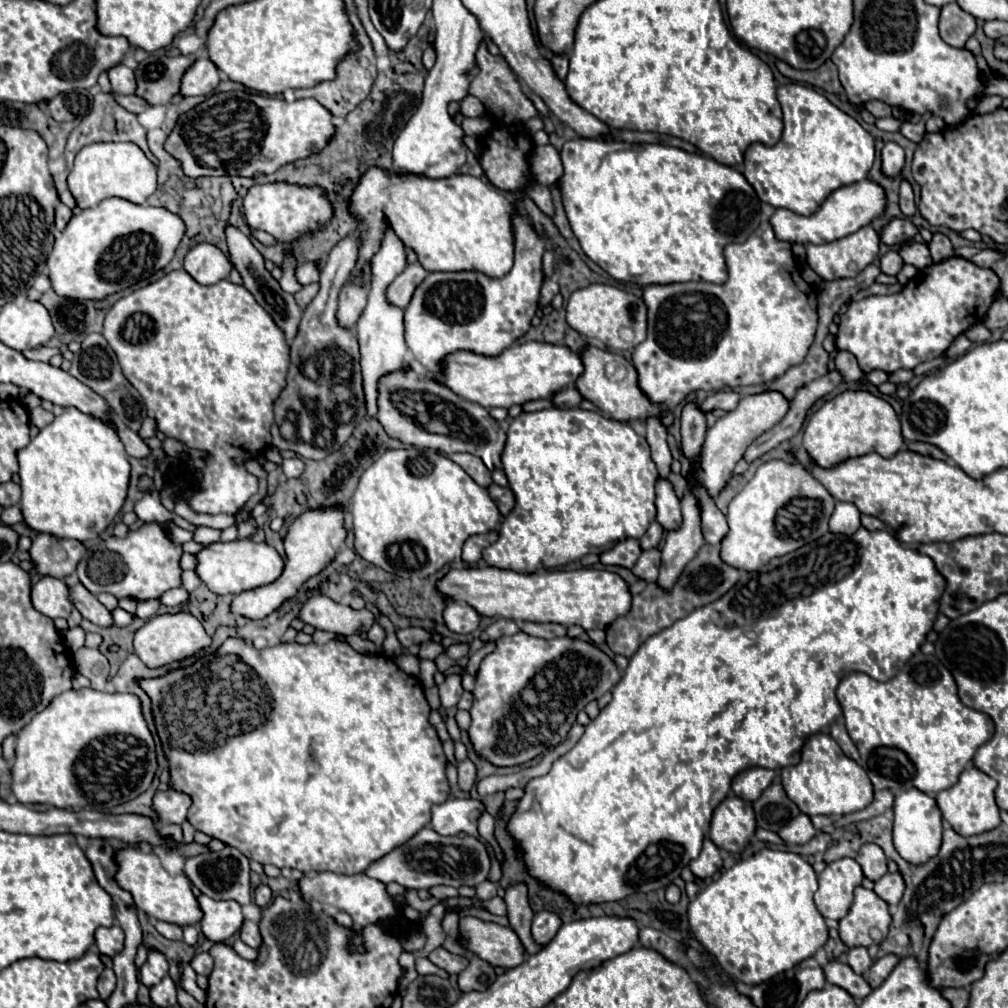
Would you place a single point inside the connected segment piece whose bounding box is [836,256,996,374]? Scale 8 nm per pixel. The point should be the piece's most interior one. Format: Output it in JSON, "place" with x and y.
{"place":[886,333]}

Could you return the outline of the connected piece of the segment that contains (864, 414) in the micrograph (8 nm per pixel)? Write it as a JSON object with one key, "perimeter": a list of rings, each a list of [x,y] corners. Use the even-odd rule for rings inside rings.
{"perimeter":[[[842,392],[834,400],[826,402],[816,414],[812,414],[802,446],[810,460],[820,468],[834,468],[850,458],[858,458],[876,452],[884,458],[894,456],[904,444],[900,422],[892,406],[870,392]]]}

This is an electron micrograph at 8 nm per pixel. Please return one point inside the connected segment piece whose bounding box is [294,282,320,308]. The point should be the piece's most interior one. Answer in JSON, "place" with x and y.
{"place":[304,297]}

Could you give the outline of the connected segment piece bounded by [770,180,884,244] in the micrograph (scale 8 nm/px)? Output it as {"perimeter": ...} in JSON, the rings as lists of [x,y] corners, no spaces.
{"perimeter":[[[862,180],[850,186],[842,186],[836,192],[828,196],[828,200],[810,216],[800,216],[796,212],[778,208],[770,216],[770,224],[774,228],[774,234],[782,242],[790,244],[826,244],[838,238],[844,238],[856,230],[860,230],[864,224],[870,224],[872,218],[880,216],[884,212],[884,190],[872,182]]]}

